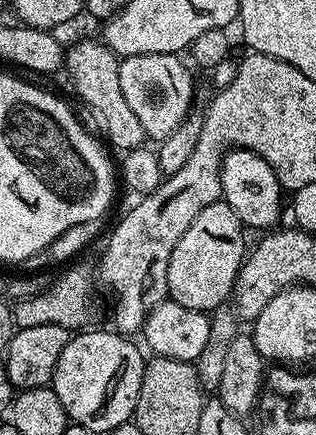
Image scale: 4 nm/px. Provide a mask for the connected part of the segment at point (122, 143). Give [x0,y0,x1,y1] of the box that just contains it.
[65,38,147,153]

